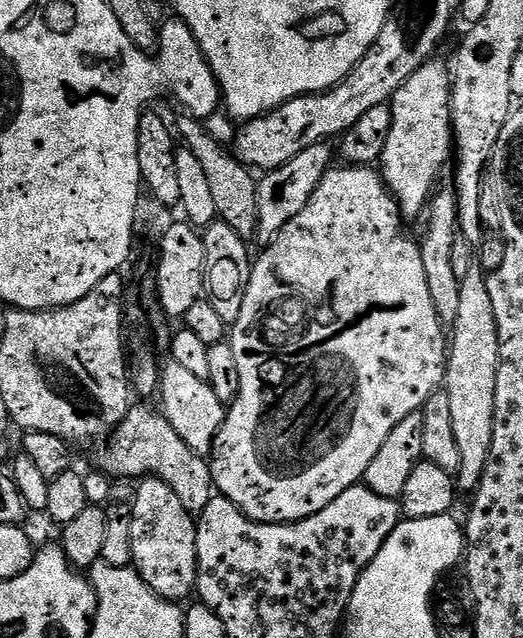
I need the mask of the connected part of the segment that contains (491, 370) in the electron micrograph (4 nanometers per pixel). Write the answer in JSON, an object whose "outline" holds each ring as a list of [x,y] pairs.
{"outline":[[[477,260],[461,280],[460,307],[452,335],[448,340],[448,359],[444,390],[452,405],[452,430],[456,433],[456,446],[460,449],[460,466],[456,484],[467,494],[473,494],[482,481],[484,466],[492,450],[494,437],[494,411],[496,410],[496,374],[500,342],[496,330],[496,310],[492,310],[492,294],[486,289],[487,273]]]}

